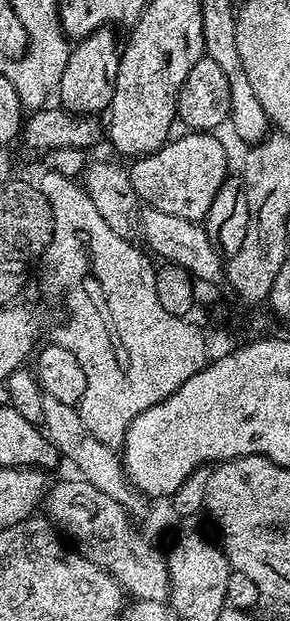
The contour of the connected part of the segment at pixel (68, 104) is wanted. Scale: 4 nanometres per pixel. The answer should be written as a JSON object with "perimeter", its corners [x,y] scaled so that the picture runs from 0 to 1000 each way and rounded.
{"perimeter":[[[352,47],[317,50],[297,63],[276,64],[241,81],[231,92],[231,111],[217,111],[217,124],[203,130],[190,148],[207,171],[259,185],[345,187],[372,180],[383,156],[397,150],[397,124],[410,118],[417,82],[403,63],[386,56],[386,48]]]}

